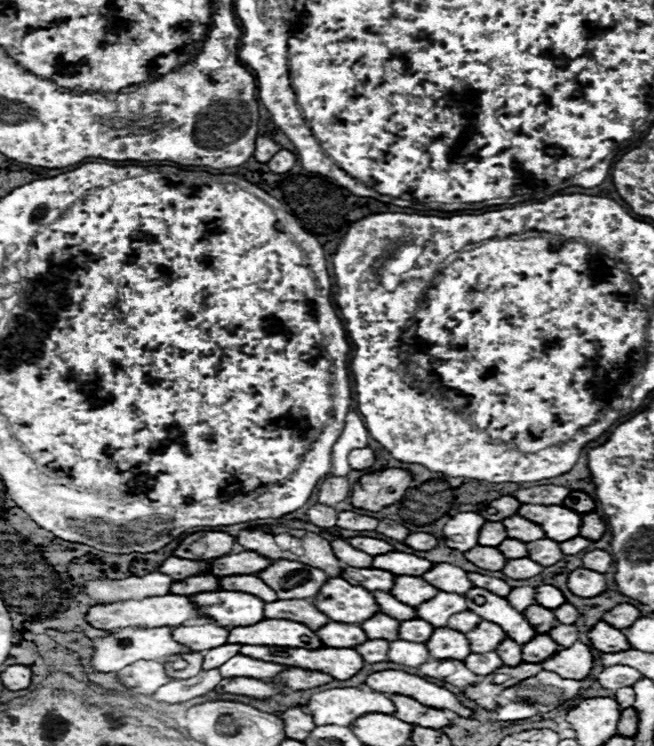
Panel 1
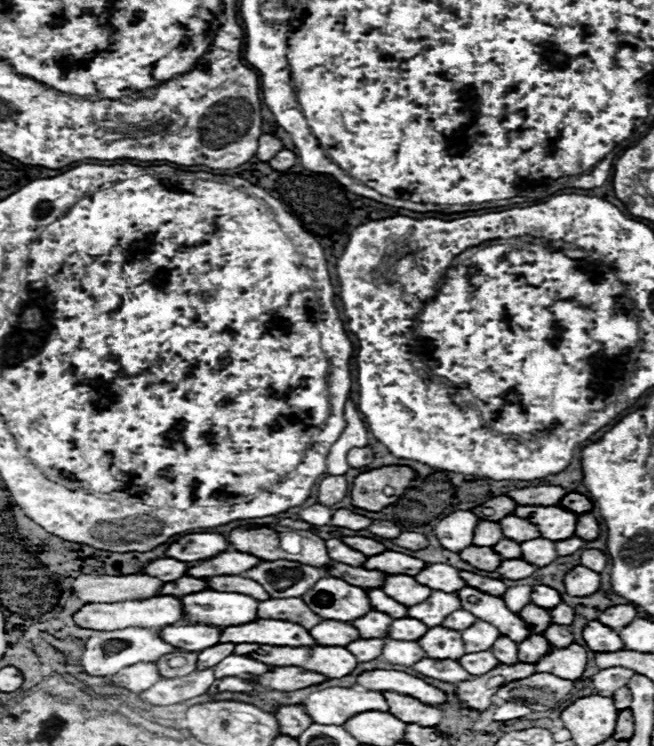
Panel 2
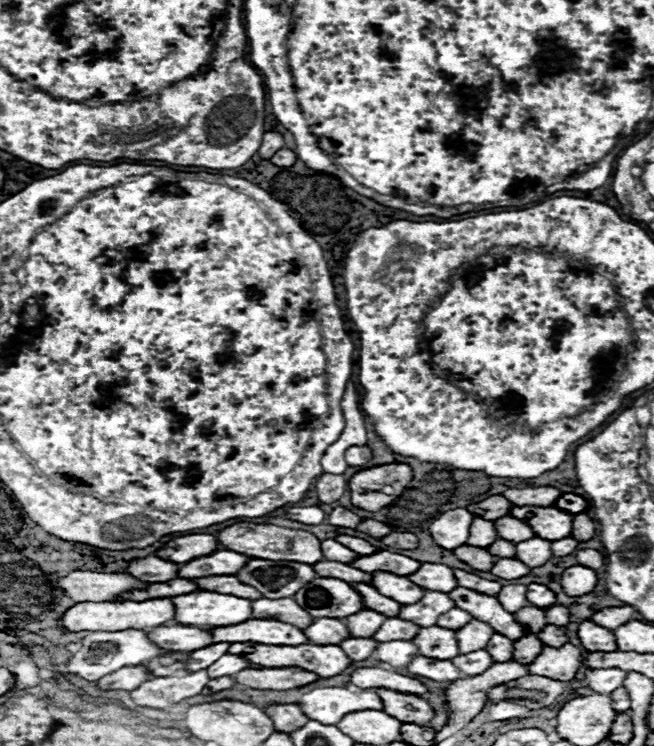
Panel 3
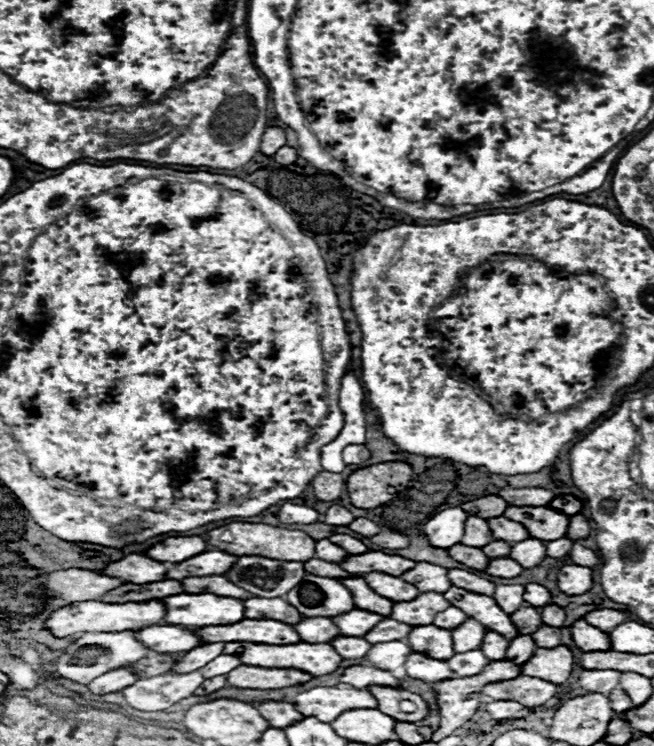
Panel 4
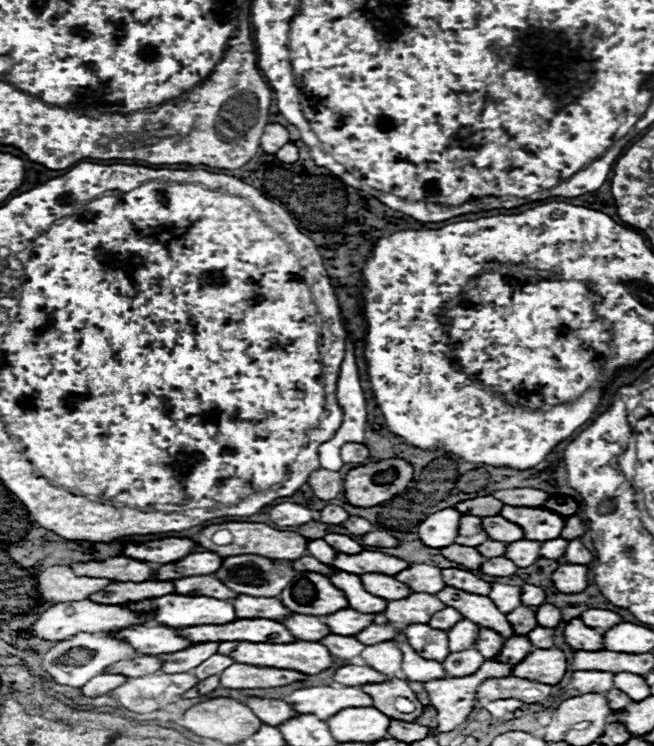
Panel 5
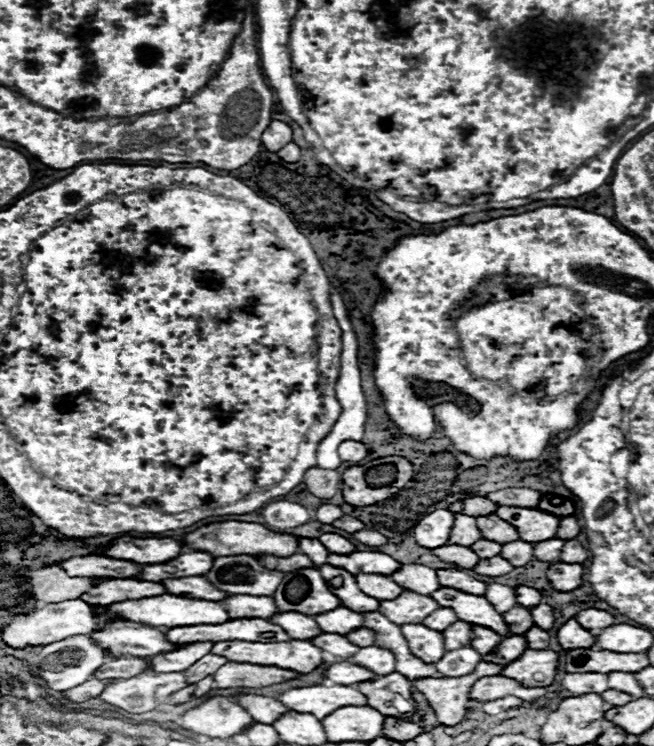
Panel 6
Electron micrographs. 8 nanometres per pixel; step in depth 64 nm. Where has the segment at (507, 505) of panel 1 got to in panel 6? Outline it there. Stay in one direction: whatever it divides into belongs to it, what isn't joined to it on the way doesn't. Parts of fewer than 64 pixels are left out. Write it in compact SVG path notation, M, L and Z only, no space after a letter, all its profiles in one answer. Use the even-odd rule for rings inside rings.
M466 498L466 500L454 502L448 510L456 514L468 514L468 516L488 516L488 514L494 514L496 508L498 504L488 498Z

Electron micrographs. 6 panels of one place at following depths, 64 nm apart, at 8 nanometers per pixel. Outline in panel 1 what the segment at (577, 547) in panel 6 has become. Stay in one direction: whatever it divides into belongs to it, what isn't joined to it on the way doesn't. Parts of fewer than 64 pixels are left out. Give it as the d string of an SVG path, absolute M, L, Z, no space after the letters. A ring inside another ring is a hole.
M592 550L592 552L584 554L584 568L600 572L600 574L608 572L610 566L612 566L612 562L614 562L614 558L606 550Z

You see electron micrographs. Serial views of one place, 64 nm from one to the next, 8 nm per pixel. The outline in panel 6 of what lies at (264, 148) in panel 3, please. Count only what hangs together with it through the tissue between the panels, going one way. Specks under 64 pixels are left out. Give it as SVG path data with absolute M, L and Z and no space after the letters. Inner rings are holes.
M272 120L262 134L262 146L270 152L278 152L288 142L292 142L292 128L280 120Z

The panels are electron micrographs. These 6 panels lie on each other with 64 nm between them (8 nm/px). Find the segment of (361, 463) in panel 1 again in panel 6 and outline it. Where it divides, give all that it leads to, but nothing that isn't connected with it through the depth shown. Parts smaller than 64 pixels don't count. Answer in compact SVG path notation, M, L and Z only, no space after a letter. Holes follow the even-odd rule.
M346 440L344 444L340 444L338 452L340 452L342 462L360 462L360 460L364 460L364 458L366 458L368 448L366 448L362 442Z

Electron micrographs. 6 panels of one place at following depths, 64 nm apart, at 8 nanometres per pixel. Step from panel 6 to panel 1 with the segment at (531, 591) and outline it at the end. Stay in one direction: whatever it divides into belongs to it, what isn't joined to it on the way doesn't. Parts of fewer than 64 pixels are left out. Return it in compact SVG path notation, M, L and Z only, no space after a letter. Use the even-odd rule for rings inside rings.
M544 584L544 586L536 588L536 604L554 610L554 608L566 604L566 598L564 598L564 594L558 588L552 588L552 586Z

